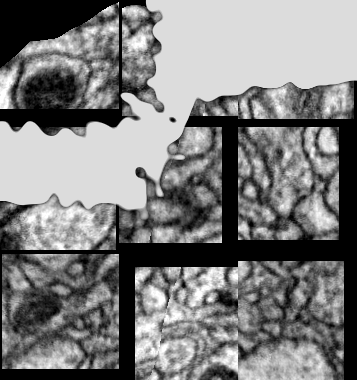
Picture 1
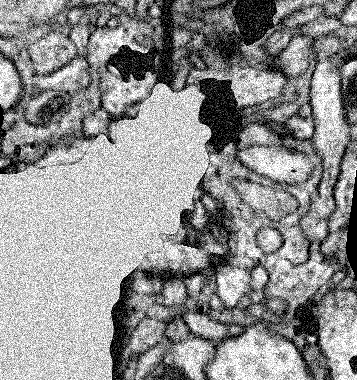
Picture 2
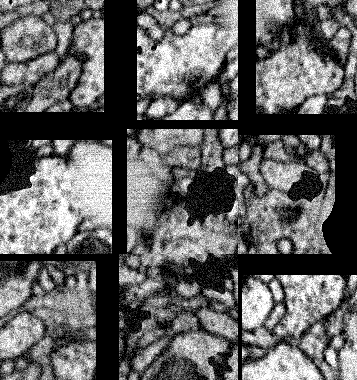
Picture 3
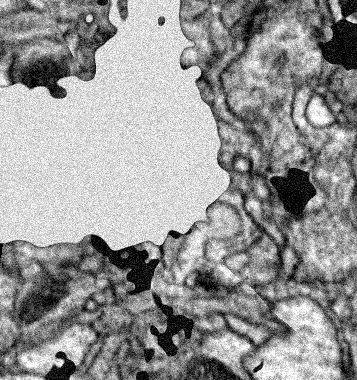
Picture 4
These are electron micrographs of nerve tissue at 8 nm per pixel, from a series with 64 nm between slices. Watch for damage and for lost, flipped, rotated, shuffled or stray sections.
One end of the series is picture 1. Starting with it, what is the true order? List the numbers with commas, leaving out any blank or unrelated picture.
1, 4, 3, 2

